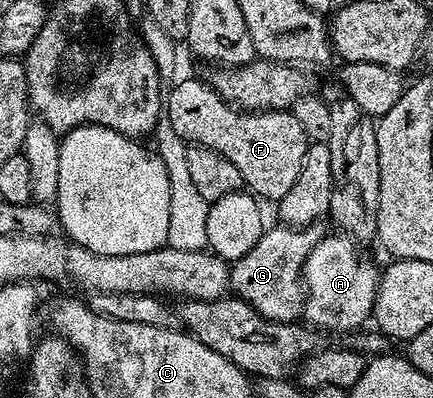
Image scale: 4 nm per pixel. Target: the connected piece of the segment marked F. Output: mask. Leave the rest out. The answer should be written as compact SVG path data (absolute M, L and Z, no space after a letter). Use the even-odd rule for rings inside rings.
M183 80L166 93L165 119L188 145L208 148L229 158L241 170L244 185L264 201L285 198L293 182L297 182L297 174L301 174L309 141L294 111L244 112L226 104L210 83Z

